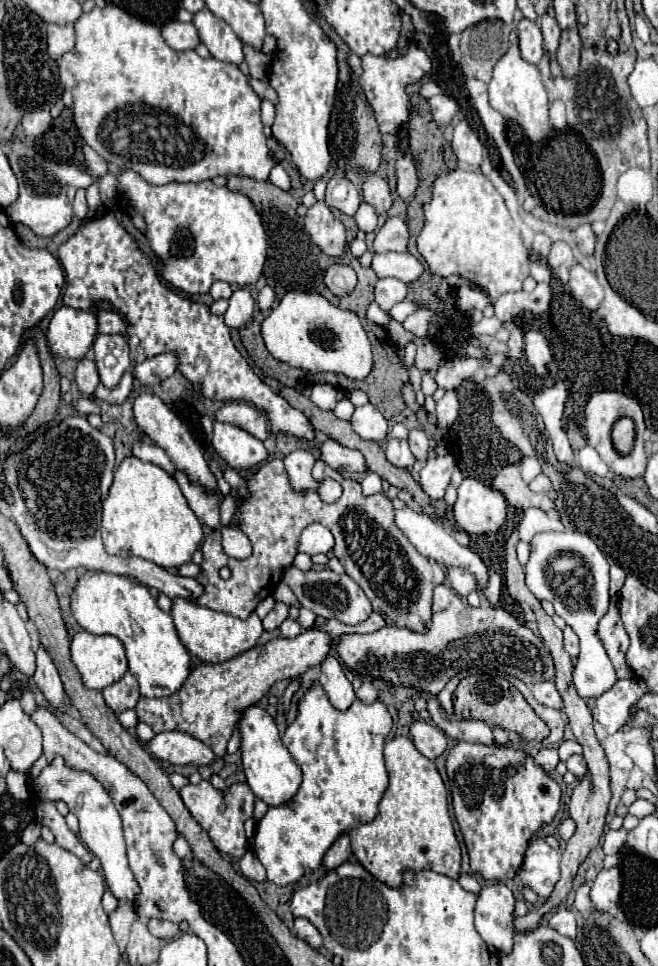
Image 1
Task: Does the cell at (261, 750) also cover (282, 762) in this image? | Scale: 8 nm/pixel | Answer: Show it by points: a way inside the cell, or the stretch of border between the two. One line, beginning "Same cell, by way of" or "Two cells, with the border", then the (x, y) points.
Same cell, by way of (271, 759)

